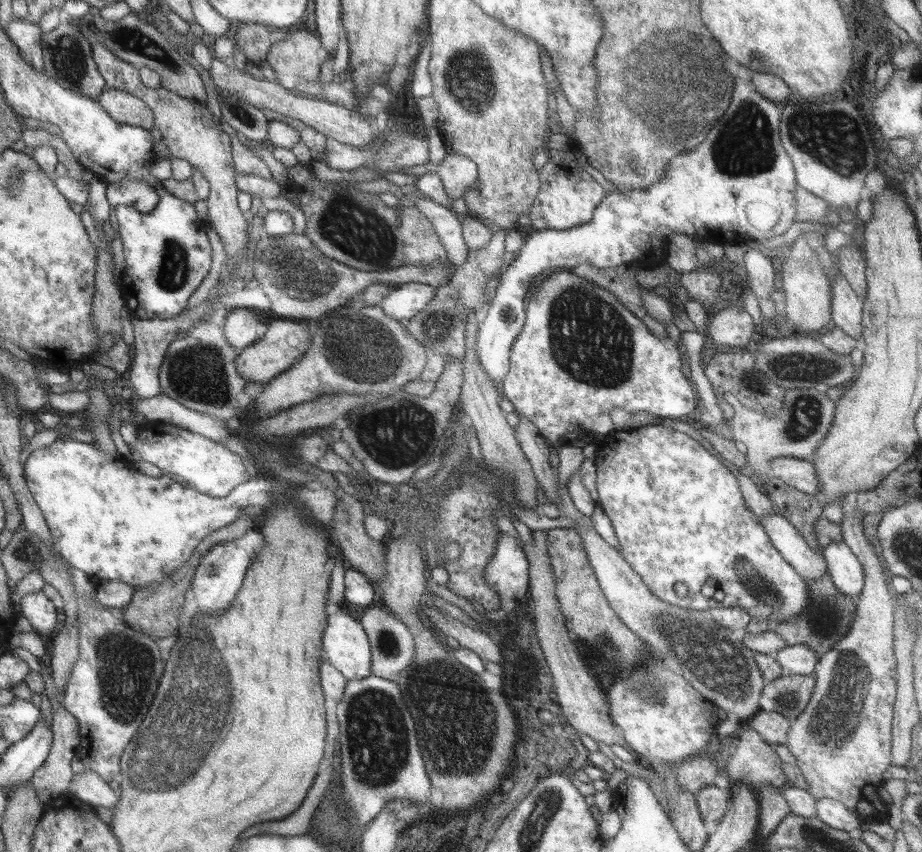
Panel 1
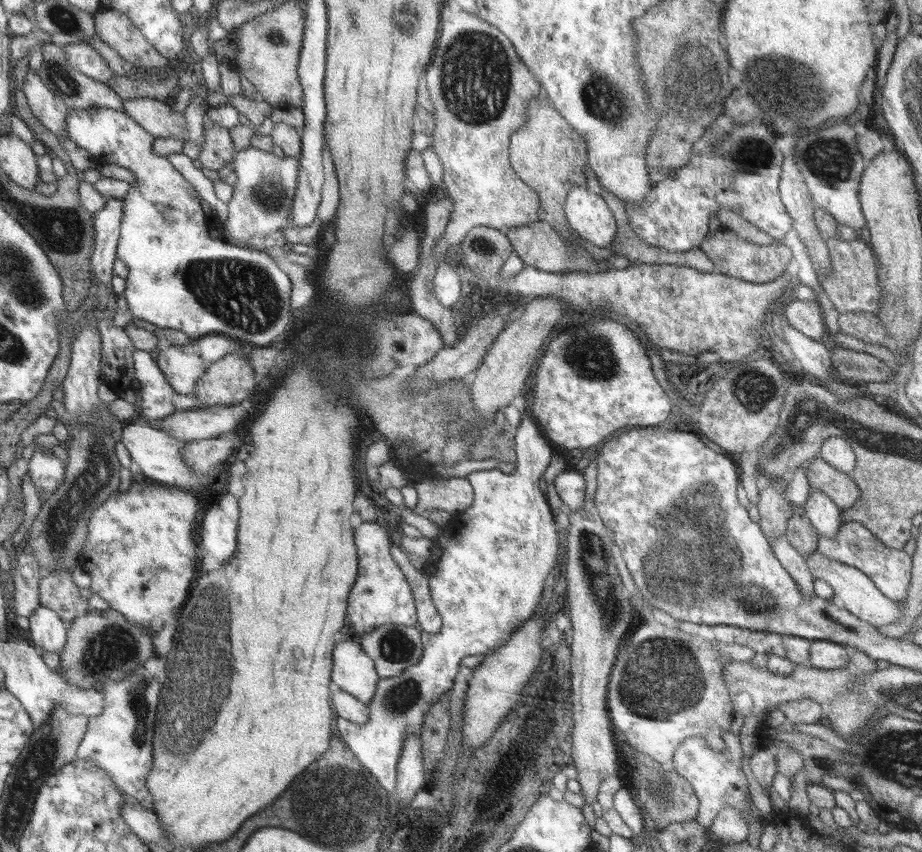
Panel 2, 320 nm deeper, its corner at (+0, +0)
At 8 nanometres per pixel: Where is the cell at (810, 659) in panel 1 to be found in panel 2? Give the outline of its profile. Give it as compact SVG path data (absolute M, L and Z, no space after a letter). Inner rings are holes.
M827 640L811 641L809 666L824 670L844 669L851 659L850 648Z

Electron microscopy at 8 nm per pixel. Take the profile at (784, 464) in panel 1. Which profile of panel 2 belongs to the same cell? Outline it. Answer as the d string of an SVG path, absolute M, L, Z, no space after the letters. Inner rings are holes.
M820 457L809 460L802 467L807 470L812 489L825 492L843 511L857 501L861 490L849 474L834 468Z

